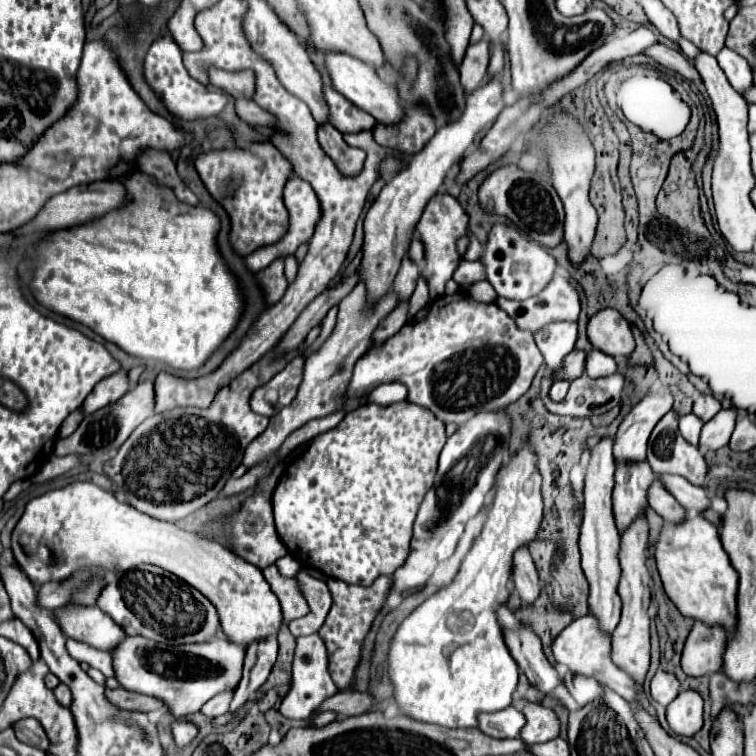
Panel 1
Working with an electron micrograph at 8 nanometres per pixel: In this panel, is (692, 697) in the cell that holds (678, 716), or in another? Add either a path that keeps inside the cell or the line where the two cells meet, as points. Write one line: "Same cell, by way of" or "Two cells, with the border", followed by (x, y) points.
Same cell, by way of (684, 705)

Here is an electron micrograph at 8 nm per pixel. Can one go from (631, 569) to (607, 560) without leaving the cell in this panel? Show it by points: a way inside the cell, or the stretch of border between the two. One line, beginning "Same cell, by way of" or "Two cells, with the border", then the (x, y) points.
Two cells, with the border (611, 636), (620, 622), (622, 608), (622, 600), (617, 592), (619, 574), (621, 574), (618, 561), (619, 534), (621, 532)

